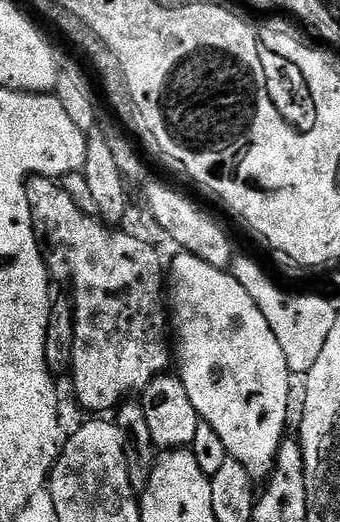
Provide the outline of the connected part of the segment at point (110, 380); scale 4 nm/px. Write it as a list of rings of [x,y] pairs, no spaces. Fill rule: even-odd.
[[[32,176],[28,179],[25,187],[27,189],[27,201],[31,211],[31,221],[35,227],[35,237],[42,245],[42,254],[47,261],[47,267],[56,277],[67,276],[71,279],[70,299],[73,301],[75,309],[75,333],[73,334],[73,346],[71,347],[71,362],[69,365],[69,377],[75,383],[75,396],[79,399],[79,404],[83,408],[88,408],[91,414],[107,414],[118,409],[124,400],[132,394],[142,393],[143,387],[151,381],[154,376],[164,375],[168,371],[167,363],[172,363],[173,356],[169,351],[169,312],[165,307],[165,260],[159,257],[159,252],[151,244],[146,244],[143,240],[138,240],[135,236],[130,236],[123,230],[112,230],[104,226],[94,215],[86,216],[79,209],[79,204],[62,188],[62,183],[56,182],[50,176]]]

